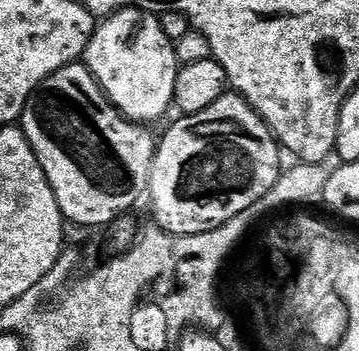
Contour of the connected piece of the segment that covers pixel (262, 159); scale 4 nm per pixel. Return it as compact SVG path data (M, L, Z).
M227 94L200 114L177 119L157 141L148 189L155 225L161 231L191 236L216 230L257 204L279 180L281 147L242 96Z

